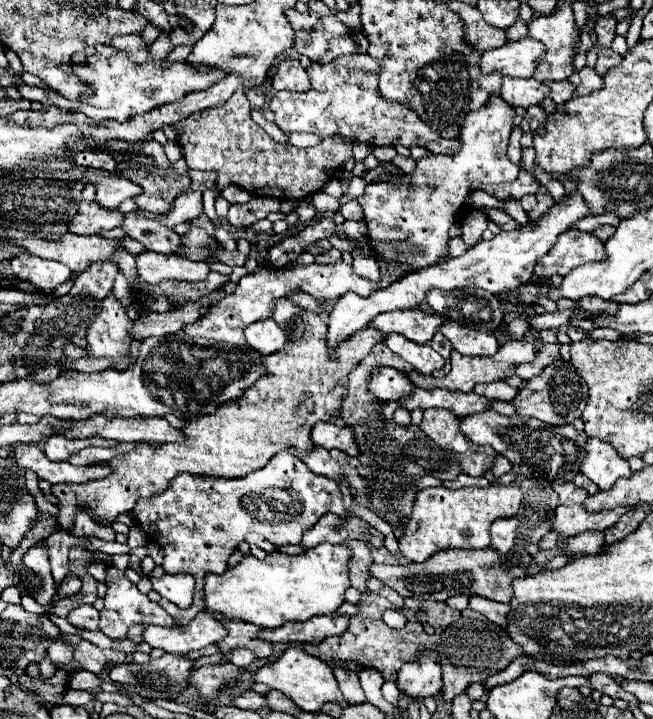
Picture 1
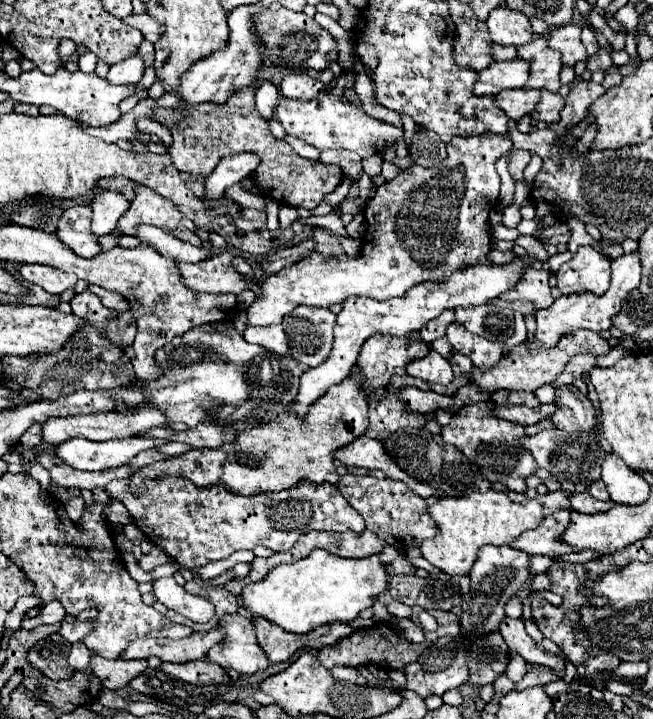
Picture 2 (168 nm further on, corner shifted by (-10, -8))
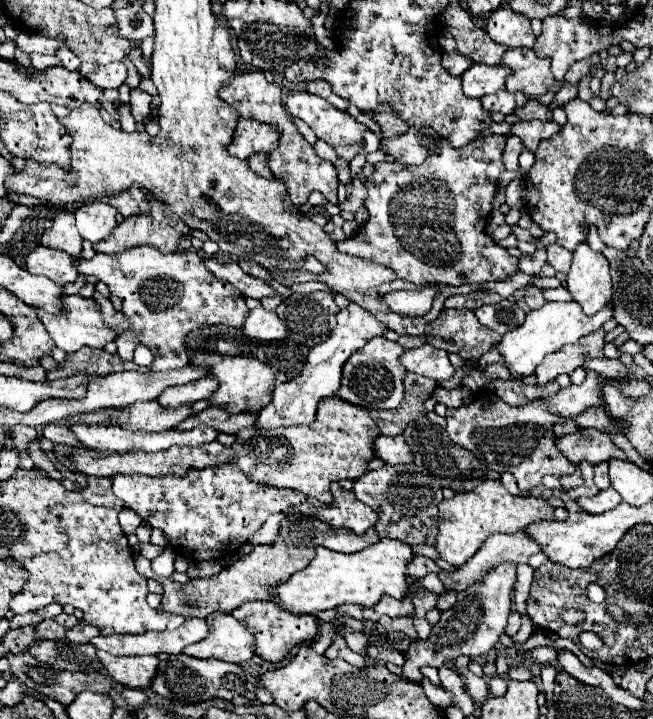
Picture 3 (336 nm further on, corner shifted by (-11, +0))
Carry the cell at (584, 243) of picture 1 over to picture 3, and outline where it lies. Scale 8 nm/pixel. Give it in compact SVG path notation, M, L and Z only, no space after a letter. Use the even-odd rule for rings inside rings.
M586 242L574 250L566 288L586 314L596 314L612 298L610 264L602 252L594 252Z

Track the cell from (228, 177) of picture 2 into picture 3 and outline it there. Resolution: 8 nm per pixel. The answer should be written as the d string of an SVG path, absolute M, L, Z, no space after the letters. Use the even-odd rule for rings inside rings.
M240 118L234 130L232 144L228 144L228 152L244 160L250 154L258 154L258 152L270 154L276 146L278 146L278 130L274 126Z

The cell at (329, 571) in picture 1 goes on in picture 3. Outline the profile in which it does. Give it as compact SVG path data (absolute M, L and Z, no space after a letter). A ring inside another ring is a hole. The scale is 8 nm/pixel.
M382 538L378 544L368 546L354 554L340 554L324 546L316 548L316 556L310 564L290 576L286 582L268 586L266 590L280 600L280 606L292 614L314 614L342 604L360 604L374 608L382 594L392 598L404 598L406 590L406 562L412 558L410 546L400 540Z

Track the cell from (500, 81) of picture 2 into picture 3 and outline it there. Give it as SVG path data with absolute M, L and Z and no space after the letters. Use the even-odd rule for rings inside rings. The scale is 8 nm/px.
M472 64L462 74L462 90L470 98L482 98L486 94L502 90L508 74L512 74L512 70L504 68L504 66Z

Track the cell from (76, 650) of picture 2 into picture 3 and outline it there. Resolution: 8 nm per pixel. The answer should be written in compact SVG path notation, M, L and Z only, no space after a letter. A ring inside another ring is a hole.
M78 622L74 628L66 630L66 638L74 644L88 644L98 634L100 632L96 630L96 626L90 626L90 624L84 624L84 622Z

